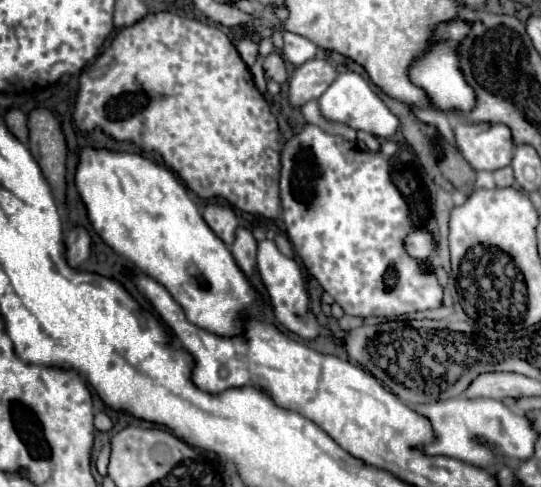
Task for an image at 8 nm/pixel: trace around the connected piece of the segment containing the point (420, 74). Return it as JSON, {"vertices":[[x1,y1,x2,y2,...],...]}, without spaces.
{"vertices":[[458,17,438,23,434,27,430,39,428,39,426,51,422,55,418,55,408,67,410,81,416,87,426,91,428,101,432,103,432,109,438,109,438,111,442,111,446,115,456,113,456,111,470,113,474,109,474,105,476,105,476,91,472,89,472,85,462,75,460,53,458,53,458,47,466,39,470,29,472,29,472,23,464,21,464,19,458,19]]}

